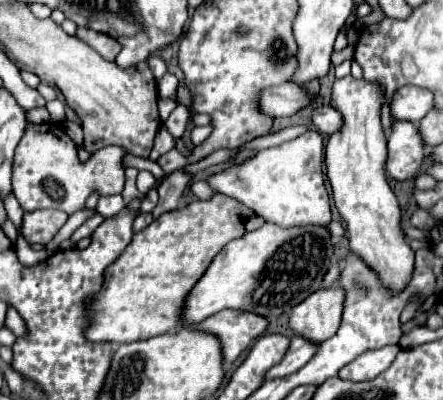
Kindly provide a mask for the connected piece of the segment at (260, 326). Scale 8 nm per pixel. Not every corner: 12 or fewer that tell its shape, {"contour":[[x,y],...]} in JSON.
{"contour":[[225,309],[195,325],[233,363],[267,329],[255,313]]}

